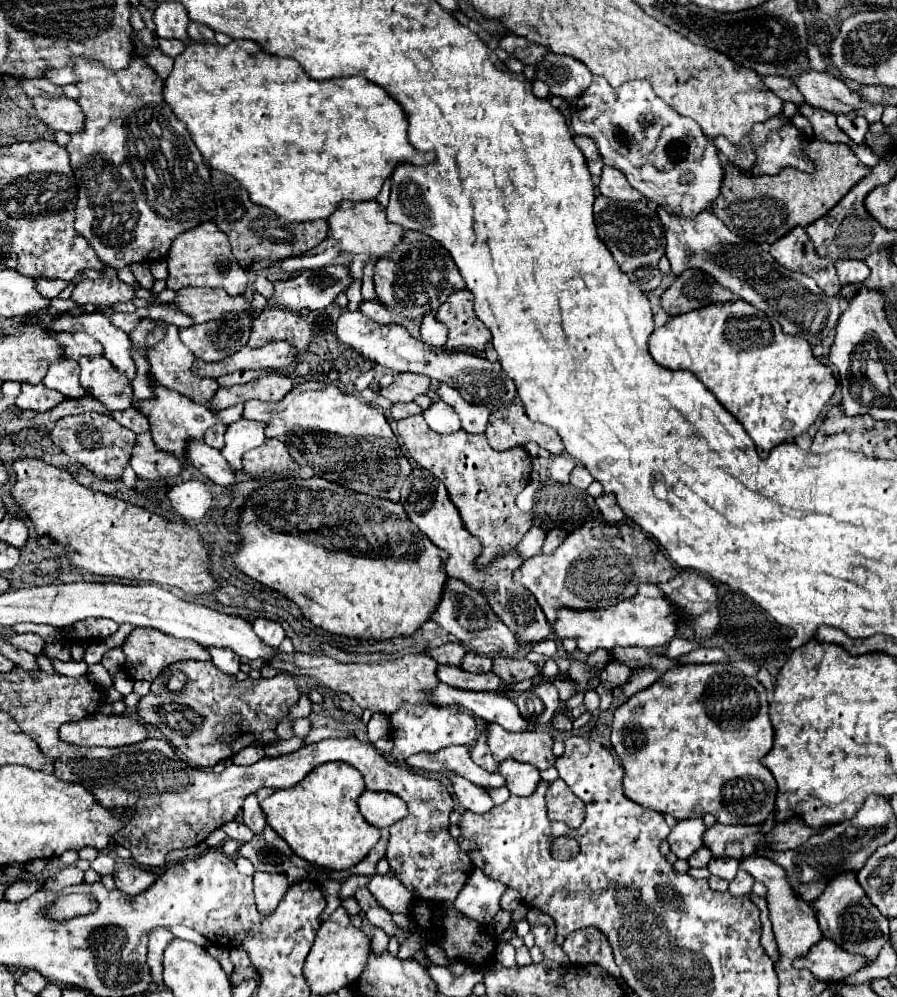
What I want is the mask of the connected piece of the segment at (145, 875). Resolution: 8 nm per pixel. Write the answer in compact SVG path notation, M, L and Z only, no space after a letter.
M116 859L112 877L114 877L116 887L120 891L124 891L126 895L138 895L156 881L154 873L144 871L138 865L134 865L132 861L126 861L126 859Z

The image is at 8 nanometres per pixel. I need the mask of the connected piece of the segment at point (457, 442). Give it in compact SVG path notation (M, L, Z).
M414 415L396 423L400 441L406 445L408 455L422 469L438 477L458 507L466 529L482 541L482 555L478 565L488 565L496 557L504 555L504 549L516 547L532 527L532 515L516 507L516 495L528 485L532 463L530 455L522 447L510 451L494 451L484 435L470 435L458 431L452 435L440 435L432 431L422 415Z

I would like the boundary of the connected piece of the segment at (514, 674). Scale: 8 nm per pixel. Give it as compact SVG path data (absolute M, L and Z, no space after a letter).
M496 655L494 657L494 667L492 671L500 677L502 685L498 691L508 691L508 687L512 683L530 679L530 677L538 677L538 665L530 663L528 659L520 659L520 657L504 657L504 655Z

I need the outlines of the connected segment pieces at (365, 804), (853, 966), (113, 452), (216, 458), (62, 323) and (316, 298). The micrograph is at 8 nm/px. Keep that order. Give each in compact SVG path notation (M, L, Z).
M364 791L358 797L358 807L364 819L376 829L390 827L408 815L406 803L398 795L384 793L384 791L378 791L378 793Z
M822 939L818 945L810 949L810 953L802 959L794 961L794 967L808 969L816 979L822 981L844 981L848 975L854 975L862 967L866 967L866 959L862 955L854 955L842 951L834 941Z
M104 415L104 419L58 419L54 429L50 431L50 437L54 445L60 447L70 459L84 465L88 471L106 481L116 481L122 477L126 463L130 461L130 451L136 443L136 433L116 423L110 415Z
M190 441L188 443L188 461L204 475L208 477L212 483L230 489L236 483L234 477L234 469L230 467L230 463L222 457L222 453L218 449L208 447L204 441Z
M56 313L56 319L50 325L42 325L38 315L30 315L22 321L18 321L18 327L28 327L28 325L38 325L46 331L54 333L78 333L86 331L92 335L102 347L104 347L104 357L112 361L122 373L128 375L128 379L134 379L136 375L136 365L130 355L132 343L130 337L112 325L112 321L104 313L82 313L82 315L68 315L68 313Z
M328 265L322 269L308 269L296 279L274 283L274 303L288 309L326 309L340 293L352 285L348 265Z

